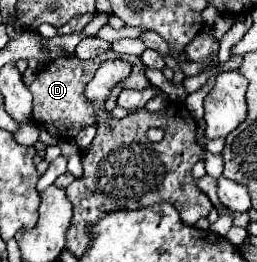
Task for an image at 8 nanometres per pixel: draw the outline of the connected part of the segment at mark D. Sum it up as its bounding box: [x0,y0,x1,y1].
[30,50,110,138]

